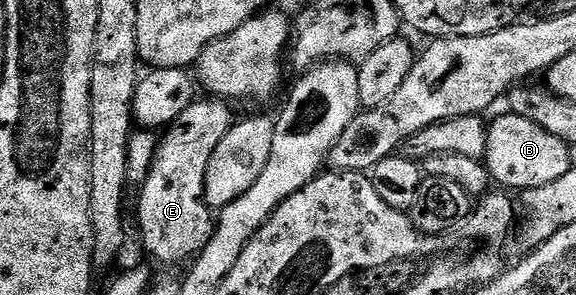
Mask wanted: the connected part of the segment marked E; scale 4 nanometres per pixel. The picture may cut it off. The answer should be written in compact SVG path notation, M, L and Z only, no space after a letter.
M205 96L186 108L160 135L149 175L140 183L137 226L146 252L165 266L196 259L213 235L215 218L205 202L207 164L211 164L215 148L233 127L235 115L229 106L228 101Z

